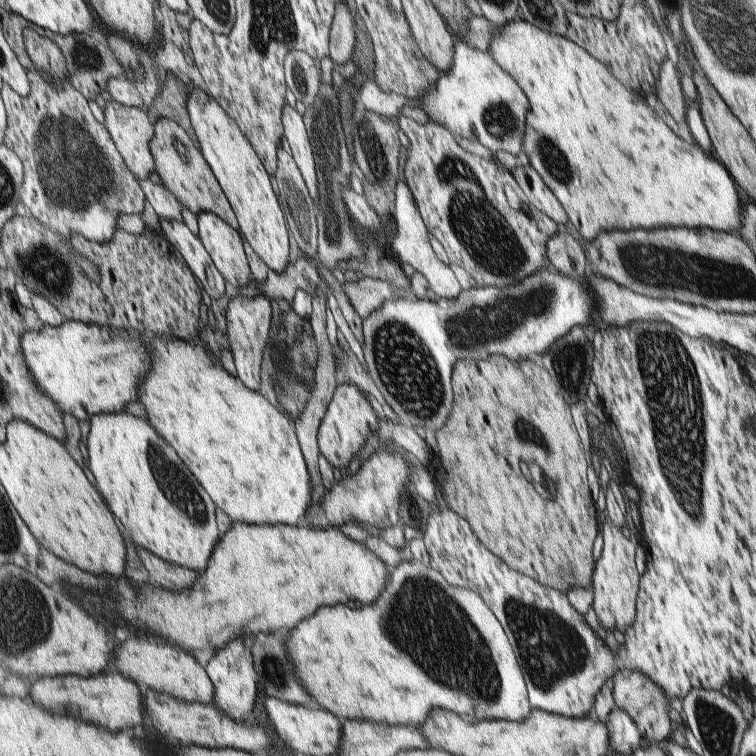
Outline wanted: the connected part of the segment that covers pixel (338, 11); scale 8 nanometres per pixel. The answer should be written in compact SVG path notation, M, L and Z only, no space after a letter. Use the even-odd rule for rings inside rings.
M338 2L335 8L332 28L329 32L329 57L334 63L345 63L354 52L354 11L351 2Z

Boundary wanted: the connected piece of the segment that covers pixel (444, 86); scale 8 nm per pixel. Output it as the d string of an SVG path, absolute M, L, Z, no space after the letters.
M457 40L455 65L450 72L439 75L435 84L431 84L420 98L420 103L430 122L469 140L473 139L473 130L473 141L479 141L494 156L499 150L514 156L523 150L524 124L530 102L514 78L496 64L495 58L488 51L482 52Z

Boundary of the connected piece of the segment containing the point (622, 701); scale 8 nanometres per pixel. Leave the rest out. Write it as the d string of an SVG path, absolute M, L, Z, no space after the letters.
M619 669L613 675L613 679L612 695L614 695L616 707L624 710L634 720L641 736L648 741L668 740L674 724L670 724L670 718L666 712L670 708L670 704L668 704L668 698L666 698L663 688L644 675L642 671L636 669Z

